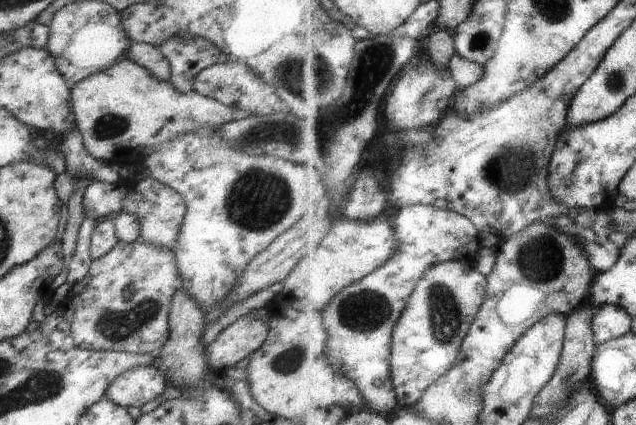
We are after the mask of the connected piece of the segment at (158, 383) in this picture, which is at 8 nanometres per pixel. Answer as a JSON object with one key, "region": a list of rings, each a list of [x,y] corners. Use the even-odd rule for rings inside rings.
{"region":[[[139,366],[119,374],[107,386],[104,397],[125,409],[142,405],[148,408],[168,389],[166,379],[156,367]]]}

